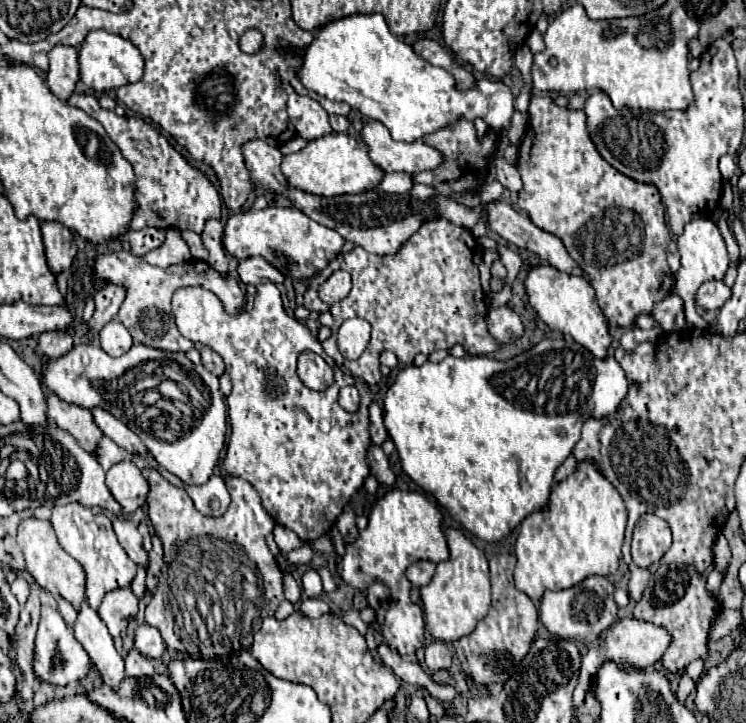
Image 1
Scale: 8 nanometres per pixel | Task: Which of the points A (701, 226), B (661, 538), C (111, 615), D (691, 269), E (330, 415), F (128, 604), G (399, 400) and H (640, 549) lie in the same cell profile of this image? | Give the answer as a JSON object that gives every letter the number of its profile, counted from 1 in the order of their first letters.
{"A":1,"B":2,"C":3,"D":1,"E":4,"F":3,"G":5,"H":2}

